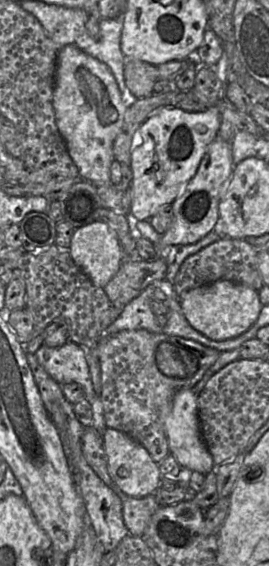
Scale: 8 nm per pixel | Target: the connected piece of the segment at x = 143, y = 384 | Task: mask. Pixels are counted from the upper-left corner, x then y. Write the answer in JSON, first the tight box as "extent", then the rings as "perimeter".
{"extent":[97,329,220,464],"perimeter":[[[144,329],[124,330],[114,335],[102,336],[97,341],[101,368],[101,401],[104,419],[108,428],[126,433],[139,442],[149,452],[151,458],[159,464],[170,454],[164,420],[168,414],[168,405],[174,395],[182,389],[193,389],[205,372],[215,363],[220,352],[201,343],[164,333],[150,333]]]}

